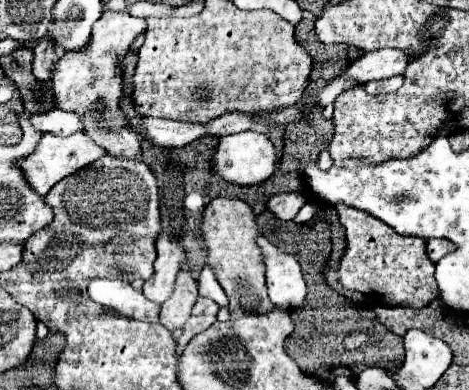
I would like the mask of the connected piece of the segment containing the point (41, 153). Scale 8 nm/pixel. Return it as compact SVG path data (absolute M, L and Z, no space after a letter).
M76 132L66 138L54 136L54 134L44 134L40 138L40 142L36 144L36 152L28 154L28 158L20 158L20 162L16 162L16 166L20 166L22 174L26 176L26 182L30 182L30 186L36 190L36 194L40 194L44 198L56 182L60 182L62 178L74 174L76 170L92 164L94 160L98 160L102 156L106 156L106 152L98 144L94 144L84 132Z

